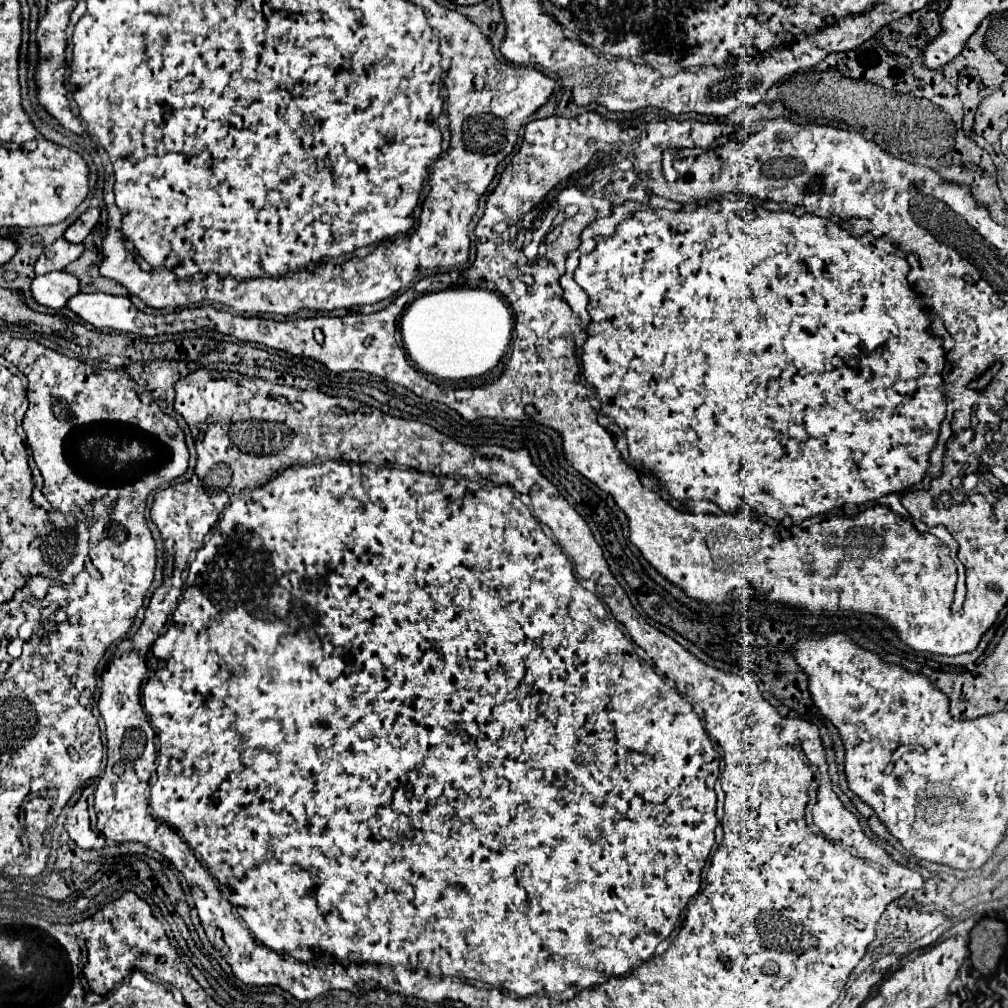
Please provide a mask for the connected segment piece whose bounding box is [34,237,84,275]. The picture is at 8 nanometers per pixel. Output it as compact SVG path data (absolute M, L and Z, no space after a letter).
M64 237L56 239L56 243L48 245L44 249L44 253L40 255L38 263L36 263L36 275L44 275L44 273L50 273L50 271L62 271L68 263L76 261L84 251L84 245L78 243L66 243Z

